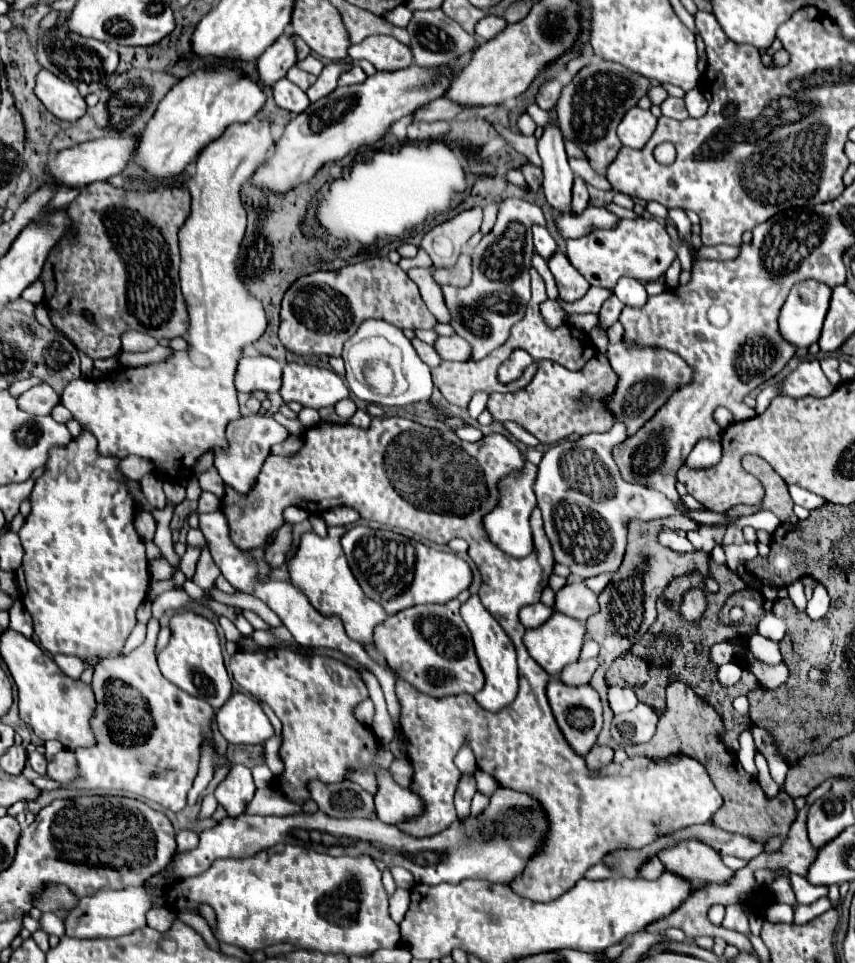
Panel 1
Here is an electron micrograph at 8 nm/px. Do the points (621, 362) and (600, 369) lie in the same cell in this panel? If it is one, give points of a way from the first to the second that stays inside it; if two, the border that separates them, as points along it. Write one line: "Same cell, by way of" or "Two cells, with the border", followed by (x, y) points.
Two cells, with the border (606, 355), (612, 370), (617, 376), (617, 384), (613, 389), (612, 395), (605, 397), (601, 401), (601, 405), (614, 417), (615, 422)

